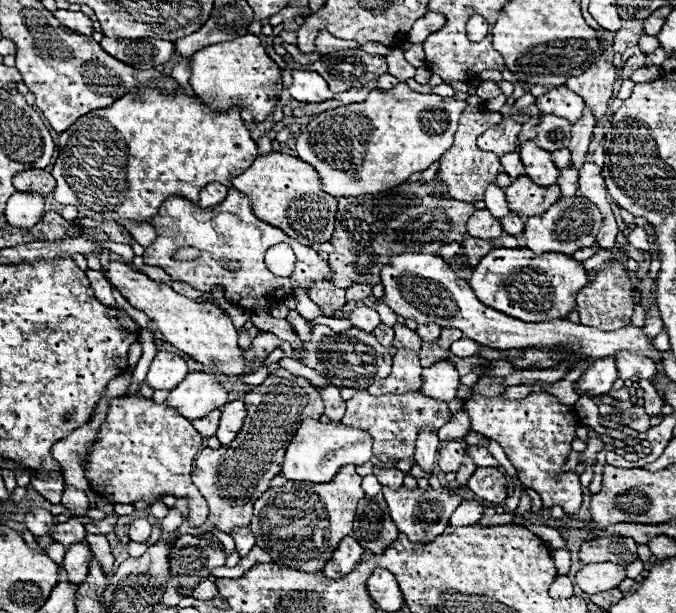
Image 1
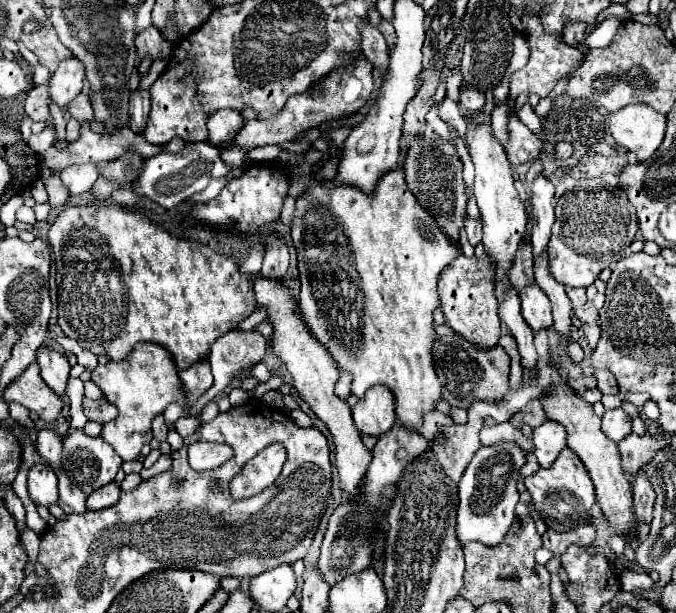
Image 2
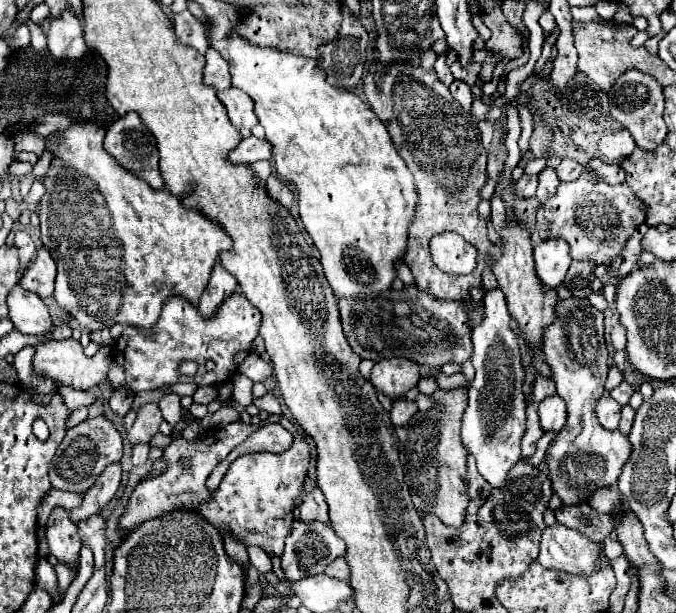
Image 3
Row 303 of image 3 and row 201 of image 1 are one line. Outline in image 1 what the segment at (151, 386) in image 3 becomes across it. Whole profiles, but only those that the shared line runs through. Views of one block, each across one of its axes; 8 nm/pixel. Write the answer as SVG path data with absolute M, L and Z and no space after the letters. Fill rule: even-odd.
M230 188L224 204L218 204L216 208L198 208L180 196L170 196L168 200L164 200L160 212L156 214L156 220L152 220L150 224L156 228L158 238L144 252L144 262L148 266L158 266L166 270L172 276L172 280L186 282L200 292L210 292L214 286L222 286L224 298L234 302L242 310L254 310L258 306L270 308L272 304L276 306L284 302L288 296L294 296L298 288L302 288L302 292L308 292L310 284L332 280L332 270L328 268L328 262L316 250L292 240L290 236L280 232L280 228L272 228L270 224L258 220L252 212L250 198L242 192L236 192L236 188ZM216 214L226 214L226 220L212 220ZM278 242L290 244L296 252L298 262L290 278L274 276L264 266L266 250ZM186 246L198 248L202 252L200 258L188 262L174 260L174 252ZM222 260L238 262L240 268L236 272L228 270L222 266ZM278 288L284 288L284 294L274 294Z

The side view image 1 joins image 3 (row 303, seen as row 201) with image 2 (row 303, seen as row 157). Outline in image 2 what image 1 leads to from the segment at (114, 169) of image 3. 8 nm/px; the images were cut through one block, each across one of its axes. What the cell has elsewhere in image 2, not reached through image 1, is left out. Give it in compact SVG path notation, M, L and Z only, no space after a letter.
M68 204L56 218L56 222L52 224L52 228L48 230L48 240L50 240L50 248L54 254L54 262L56 262L56 282L58 282L58 324L62 328L62 332L76 340L82 348L88 348L90 352L94 352L96 356L108 356L108 360L124 360L124 356L128 356L132 352L132 348L138 342L152 342L162 346L164 350L170 352L174 364L178 370L186 370L188 366L202 362L208 356L210 344L220 338L220 334L226 334L228 330L238 328L238 324L242 320L246 320L254 310L256 310L256 300L252 294L252 278L244 276L238 272L238 266L216 254L214 250L210 250L208 246L196 242L196 240L188 240L188 238L178 238L172 236L168 232L164 232L158 224L150 222L146 216L138 214L138 212L128 212L122 210L116 204L106 204L106 206L72 206Z

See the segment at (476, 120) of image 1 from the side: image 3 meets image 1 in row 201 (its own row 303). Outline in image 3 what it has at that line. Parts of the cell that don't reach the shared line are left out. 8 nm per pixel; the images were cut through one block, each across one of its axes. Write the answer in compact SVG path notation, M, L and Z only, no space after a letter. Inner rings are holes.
M374 64L370 68L370 72L364 76L364 92L368 98L370 108L376 112L378 118L382 118L384 126L388 128L388 134L394 142L394 148L398 150L400 158L406 162L406 166L412 170L414 182L416 182L416 190L418 190L418 208L416 208L416 216L414 222L408 230L408 250L404 254L404 262L410 266L416 286L420 290L424 290L426 294L432 294L434 298L440 300L458 300L466 306L468 310L468 320L470 326L478 326L484 320L484 310L482 306L478 306L472 300L470 290L472 288L484 288L482 286L482 270L486 268L486 256L490 256L488 266L492 268L502 254L502 248L494 242L490 242L488 238L488 228L486 222L478 216L478 204L482 202L480 198L480 190L486 184L486 148L480 142L480 130L478 130L478 122L472 114L464 112L462 106L452 98L450 90L438 80L436 72L432 70L424 70L422 66L390 66L384 76L380 78L380 82L374 80ZM440 232L458 232L462 234L470 244L476 246L478 250L478 268L472 274L466 276L454 276L454 274L446 274L442 272L432 256L430 256L430 240L432 236L440 234Z

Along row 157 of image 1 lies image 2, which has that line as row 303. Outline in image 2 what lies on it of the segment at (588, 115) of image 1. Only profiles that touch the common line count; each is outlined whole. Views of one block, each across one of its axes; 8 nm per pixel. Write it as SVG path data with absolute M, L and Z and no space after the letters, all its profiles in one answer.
M566 288L566 294L572 300L574 310L578 310L580 306L586 304L586 290L584 288Z

